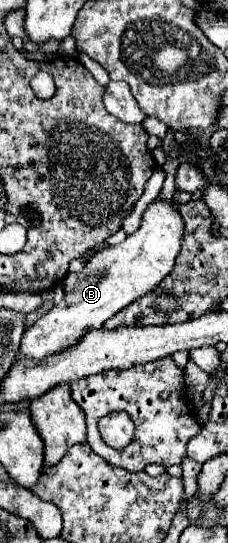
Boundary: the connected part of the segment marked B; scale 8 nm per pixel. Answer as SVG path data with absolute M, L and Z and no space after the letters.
M155 199L141 215L139 229L123 243L105 247L95 253L79 273L69 273L63 279L65 297L49 313L39 317L23 335L19 355L31 359L45 359L59 353L81 339L83 333L103 327L115 313L157 289L159 283L173 271L175 259L181 251L183 219L175 199Z

